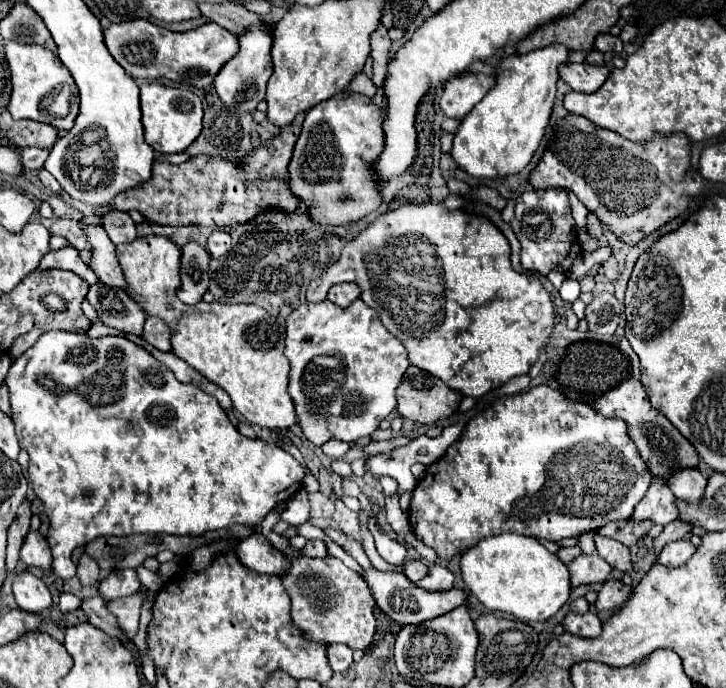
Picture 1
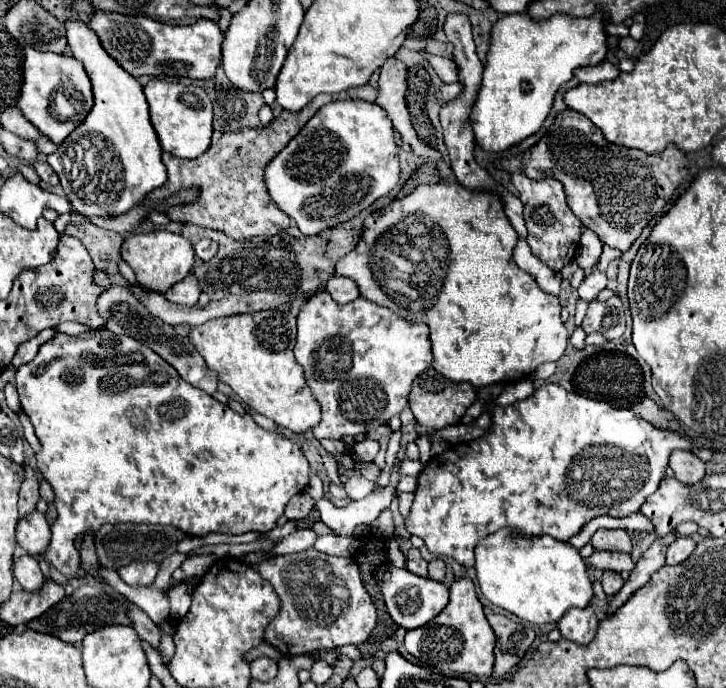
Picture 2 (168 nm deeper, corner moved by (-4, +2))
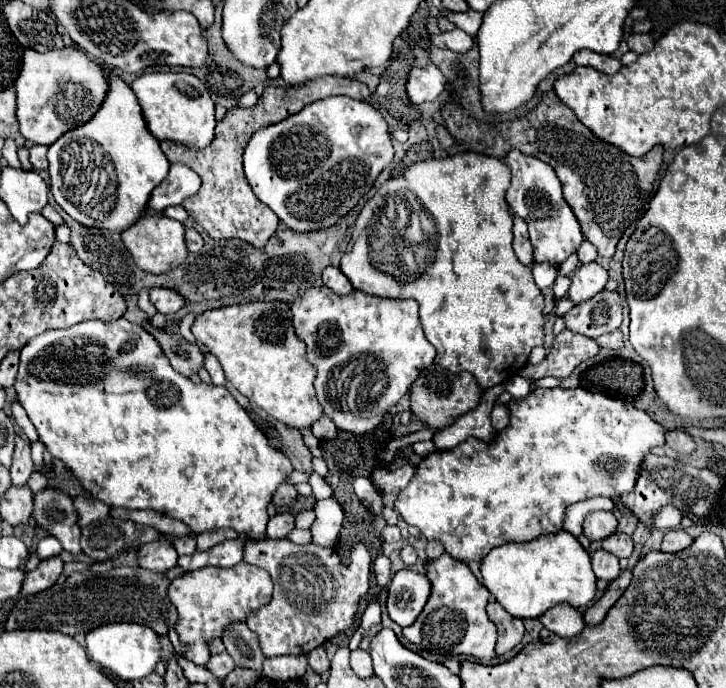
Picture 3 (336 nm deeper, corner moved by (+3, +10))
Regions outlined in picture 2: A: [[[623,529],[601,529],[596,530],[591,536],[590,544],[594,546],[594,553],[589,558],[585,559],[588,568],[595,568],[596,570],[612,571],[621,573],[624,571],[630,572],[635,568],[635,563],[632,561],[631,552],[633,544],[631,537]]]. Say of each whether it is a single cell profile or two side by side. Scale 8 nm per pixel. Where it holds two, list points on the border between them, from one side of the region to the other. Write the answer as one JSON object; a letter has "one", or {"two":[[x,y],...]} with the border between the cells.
{"A":{"two":[[595,550],[621,551],[630,554]]}}

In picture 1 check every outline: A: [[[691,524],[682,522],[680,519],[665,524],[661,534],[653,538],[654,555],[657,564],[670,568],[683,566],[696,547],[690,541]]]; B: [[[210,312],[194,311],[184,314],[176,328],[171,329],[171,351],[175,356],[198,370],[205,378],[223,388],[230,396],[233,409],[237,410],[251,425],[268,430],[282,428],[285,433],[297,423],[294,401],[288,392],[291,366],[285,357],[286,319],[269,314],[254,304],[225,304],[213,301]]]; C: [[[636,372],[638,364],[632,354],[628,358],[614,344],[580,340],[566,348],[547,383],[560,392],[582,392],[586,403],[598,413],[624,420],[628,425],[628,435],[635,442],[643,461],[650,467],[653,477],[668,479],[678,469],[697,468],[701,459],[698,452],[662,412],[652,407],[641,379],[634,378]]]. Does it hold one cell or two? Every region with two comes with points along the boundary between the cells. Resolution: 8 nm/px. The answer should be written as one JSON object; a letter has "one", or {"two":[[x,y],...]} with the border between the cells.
{"A":{"two":[[688,538],[670,541],[659,552],[656,560]]},"B":"one","C":"one"}

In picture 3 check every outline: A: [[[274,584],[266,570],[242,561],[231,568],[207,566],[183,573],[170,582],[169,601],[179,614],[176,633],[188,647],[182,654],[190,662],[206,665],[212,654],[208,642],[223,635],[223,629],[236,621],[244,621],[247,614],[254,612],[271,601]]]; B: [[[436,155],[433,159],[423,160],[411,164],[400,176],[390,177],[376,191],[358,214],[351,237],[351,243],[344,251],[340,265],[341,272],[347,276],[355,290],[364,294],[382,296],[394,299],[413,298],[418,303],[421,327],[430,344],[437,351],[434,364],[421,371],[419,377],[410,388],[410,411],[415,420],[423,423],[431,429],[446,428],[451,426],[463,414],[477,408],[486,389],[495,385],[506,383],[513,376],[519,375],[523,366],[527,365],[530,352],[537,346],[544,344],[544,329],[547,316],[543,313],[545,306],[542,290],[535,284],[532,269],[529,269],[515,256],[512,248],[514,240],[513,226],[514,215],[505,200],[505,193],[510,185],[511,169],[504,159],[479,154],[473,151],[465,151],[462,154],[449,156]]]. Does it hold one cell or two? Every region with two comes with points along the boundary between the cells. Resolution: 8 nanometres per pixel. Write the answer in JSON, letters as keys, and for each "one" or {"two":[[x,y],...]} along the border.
{"A":"one","B":{"two":[[434,363],[453,373],[464,370],[468,371],[484,390]]}}

